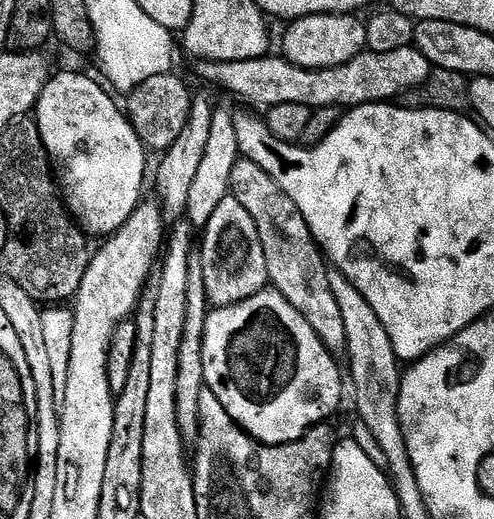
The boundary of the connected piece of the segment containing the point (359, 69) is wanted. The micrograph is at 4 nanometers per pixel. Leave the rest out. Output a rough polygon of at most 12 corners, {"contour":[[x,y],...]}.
{"contour":[[415,46],[338,67],[283,57],[202,62],[201,75],[270,109],[393,101],[421,87]]}

